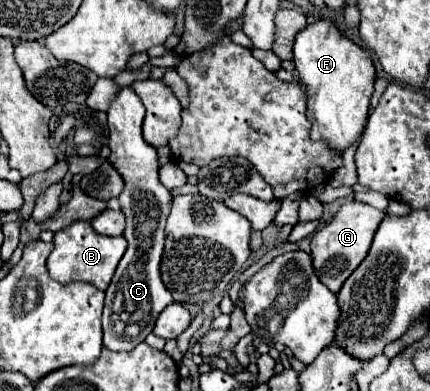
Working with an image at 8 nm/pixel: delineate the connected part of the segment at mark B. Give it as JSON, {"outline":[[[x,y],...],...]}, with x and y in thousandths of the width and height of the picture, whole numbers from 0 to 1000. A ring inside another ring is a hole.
{"outline":[[[177,563],[163,578],[153,578],[149,588],[135,588],[126,598],[126,639],[112,655],[107,685],[112,685],[116,711],[140,726],[158,726],[167,716],[191,716],[191,721],[219,726],[233,742],[247,742],[288,645],[293,645],[293,609],[237,604],[214,583],[214,568]]]}

